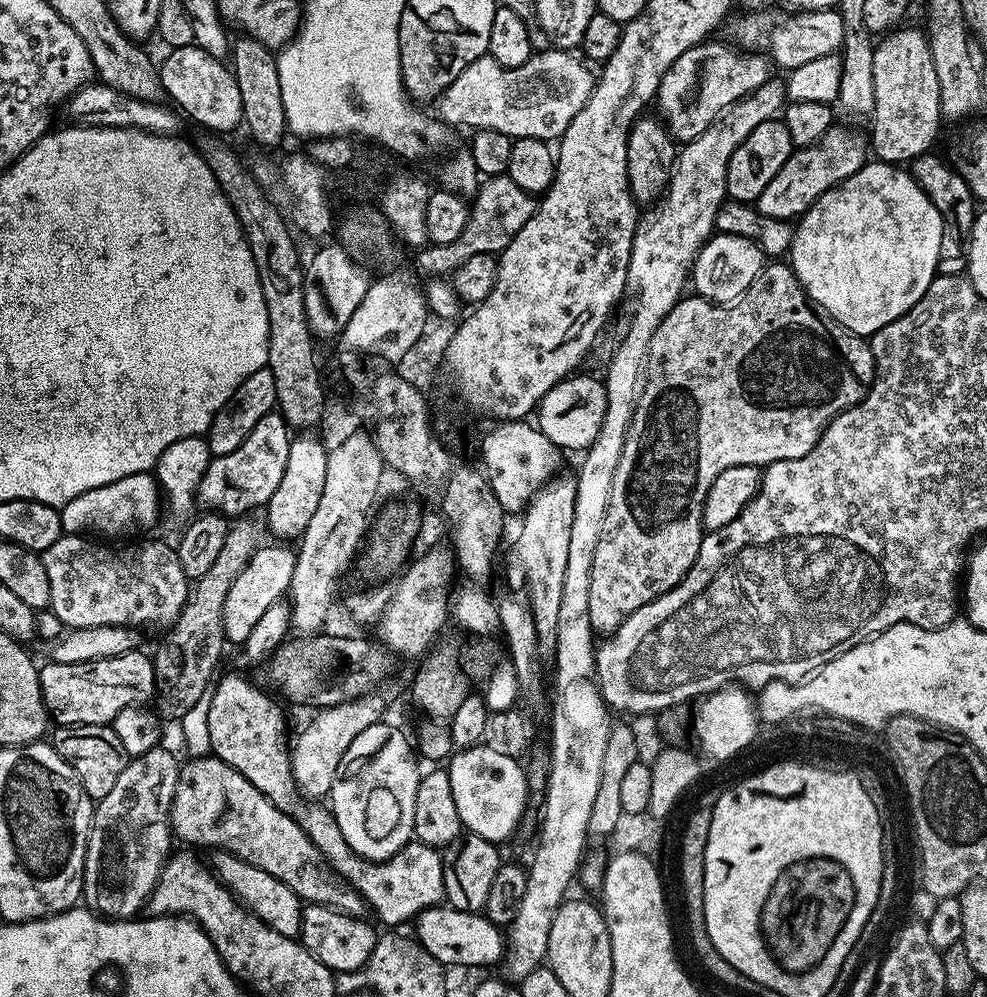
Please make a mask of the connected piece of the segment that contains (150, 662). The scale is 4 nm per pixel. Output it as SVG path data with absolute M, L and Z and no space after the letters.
M136 649L114 658L86 663L47 661L42 664L39 680L49 717L61 727L109 725L124 708L151 701L156 691L155 661L143 652Z

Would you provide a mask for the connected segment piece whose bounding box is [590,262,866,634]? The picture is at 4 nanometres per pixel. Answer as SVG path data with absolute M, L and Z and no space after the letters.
M768 262L765 263L764 269L760 271L760 277L745 290L743 296L739 300L727 304L714 304L711 300L706 300L702 296L688 294L680 299L678 303L670 310L670 314L666 314L666 318L662 318L662 322L658 326L658 330L654 330L654 338L650 338L650 346L648 347L648 359L646 361L646 371L642 376L642 387L639 389L636 398L636 409L632 415L632 421L628 427L626 434L626 442L622 446L622 458L618 462L618 470L614 470L614 482L610 490L610 502L606 506L606 522L602 526L602 538L598 538L598 546L594 550L594 566L590 570L590 622L593 629L600 634L611 634L616 631L616 627L621 624L627 616L634 614L634 610L638 610L642 606L646 606L646 602L651 600L659 600L662 594L666 594L674 586L678 586L678 582L682 582L682 578L690 570L690 566L694 566L694 562L700 553L700 542L702 539L702 525L704 522L704 503L706 502L706 494L710 494L710 486L714 486L714 478L718 478L718 474L722 474L722 470L730 470L730 466L742 466L743 464L755 464L757 466L767 466L774 463L775 460L789 460L790 458L802 458L802 454L810 454L810 450L818 442L818 438L823 434L824 428L832 419L839 414L845 412L847 408L854 407L857 402L862 399L866 388L858 377L852 373L852 368L846 361L840 357L840 348L836 345L836 340L832 337L832 332L824 324L831 325L833 323L832 315L826 309L815 308L808 295L804 292L804 287L798 282L798 278L794 274L791 263L788 262Z

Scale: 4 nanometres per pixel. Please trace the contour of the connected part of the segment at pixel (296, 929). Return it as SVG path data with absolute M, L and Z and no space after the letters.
M216 850L211 855L210 867L215 872L217 880L248 911L256 915L262 922L266 922L266 926L278 930L278 934L293 938L299 937L305 905L300 896L294 894L294 890L290 890L290 886L286 886L286 882L278 882L278 878L266 874L266 870L258 870L258 866L250 866L250 862L246 862L229 852Z

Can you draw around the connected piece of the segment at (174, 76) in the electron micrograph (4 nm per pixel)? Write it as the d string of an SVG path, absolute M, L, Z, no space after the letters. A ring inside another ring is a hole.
M195 44L171 49L167 54L169 56L159 65L167 99L185 117L188 115L190 119L197 120L204 128L213 128L213 133L224 134L222 132L232 132L236 127L239 129L244 119L242 94L238 94L238 82L231 67L224 60L206 54L206 50L197 48Z

